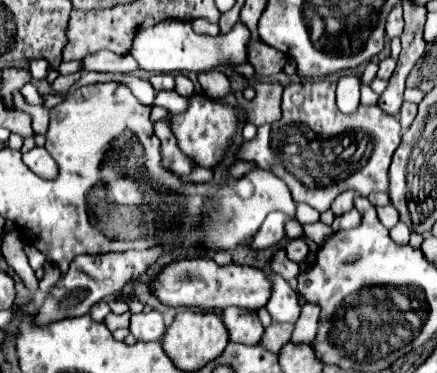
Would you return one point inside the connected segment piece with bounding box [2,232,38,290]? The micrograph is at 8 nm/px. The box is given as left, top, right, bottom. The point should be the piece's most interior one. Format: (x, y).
(13, 246)

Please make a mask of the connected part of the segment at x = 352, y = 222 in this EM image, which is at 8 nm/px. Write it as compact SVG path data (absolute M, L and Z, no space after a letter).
M352 208L350 212L344 212L344 214L340 214L340 216L334 218L332 230L334 230L334 232L336 232L336 228L338 228L338 230L350 230L350 228L360 226L360 222L362 222L362 214L360 214L356 208Z

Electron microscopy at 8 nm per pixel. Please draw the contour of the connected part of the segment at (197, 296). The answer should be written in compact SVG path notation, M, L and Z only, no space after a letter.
M208 256L182 258L166 264L152 280L150 288L152 296L158 298L164 306L192 306L202 310L222 310L226 306L240 306L248 310L258 310L268 302L268 278L264 278L262 270L252 266L228 264L218 266Z

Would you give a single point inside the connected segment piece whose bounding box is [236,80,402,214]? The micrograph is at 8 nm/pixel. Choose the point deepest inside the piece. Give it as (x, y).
(319, 152)

